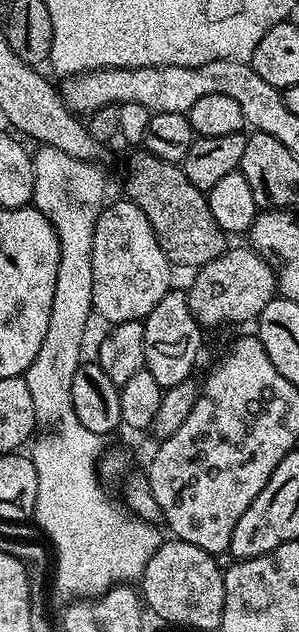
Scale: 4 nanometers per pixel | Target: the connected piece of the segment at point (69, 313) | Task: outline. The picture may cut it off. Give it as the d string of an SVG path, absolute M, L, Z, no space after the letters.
M43 145L37 150L32 155L32 203L56 229L60 265L56 269L56 293L52 293L48 333L44 333L44 345L40 345L36 361L28 365L24 376L39 424L43 428L51 427L47 439L33 444L36 477L40 477L34 519L50 538L53 558L54 555L58 558L58 568L52 571L53 586L55 583L59 593L67 595L67 600L81 601L103 595L112 587L141 580L148 561L162 546L164 536L157 526L131 517L106 496L100 478L103 436L88 433L72 409L72 377L76 377L76 369L84 361L82 338L94 310L92 241L98 215L108 199L106 179L97 162L74 159Z

